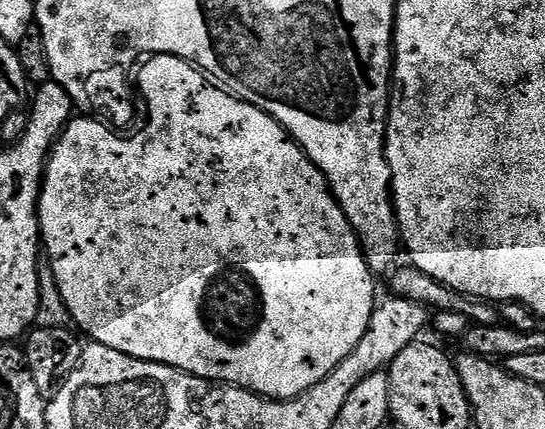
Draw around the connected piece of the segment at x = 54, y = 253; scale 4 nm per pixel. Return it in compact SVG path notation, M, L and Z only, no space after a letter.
M162 54L158 62L146 66L146 74L142 74L142 90L146 90L146 98L150 98L150 106L154 110L154 119L135 138L121 138L114 130L109 130L105 121L94 116L74 116L66 123L59 139L50 151L50 157L46 159L46 172L42 180L42 195L38 198L38 229L40 231L40 242L44 247L45 257L49 258L52 264L52 272L56 276L56 284L60 288L60 296L66 305L66 311L70 313L73 325L91 342L99 342L108 348L116 348L116 352L124 352L133 358L139 358L145 362L159 362L165 366L171 366L182 370L186 374L194 374L198 378L208 378L212 382L220 382L232 386L241 386L244 390L251 390L254 394L260 394L264 398L275 400L289 400L300 396L308 388L312 388L324 380L334 368L363 339L368 329L369 321L372 320L376 307L374 300L375 275L370 273L370 265L366 263L366 256L358 245L358 237L350 221L344 216L340 204L334 199L334 191L326 183L325 176L320 172L317 164L310 159L304 151L299 148L297 142L272 116L268 116L260 108L248 104L244 99L230 93L229 90L215 85L212 88L206 87L206 82L190 70L190 66L182 66L182 62L174 62L174 54Z

